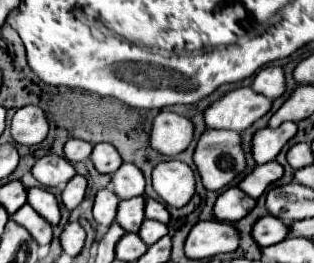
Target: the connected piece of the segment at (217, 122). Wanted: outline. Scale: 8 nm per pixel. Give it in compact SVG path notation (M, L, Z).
M236 88L214 102L206 112L204 120L208 128L224 128L244 132L272 108L272 100L254 92L252 88Z

